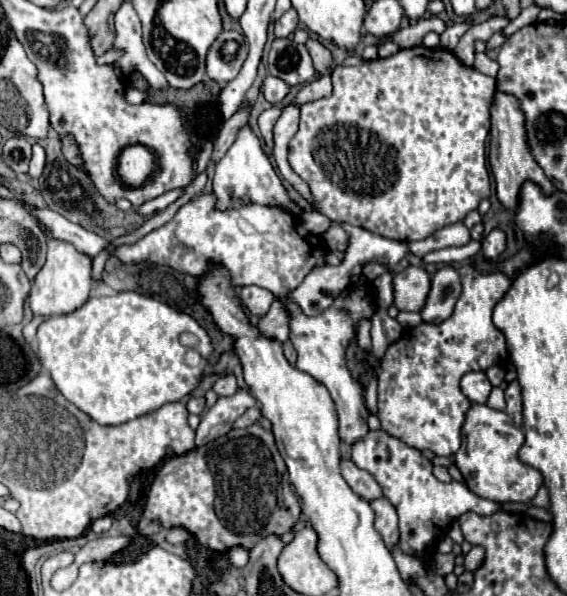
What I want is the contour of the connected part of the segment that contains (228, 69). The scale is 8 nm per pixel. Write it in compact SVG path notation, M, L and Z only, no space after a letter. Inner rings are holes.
M223 31L223 33L215 39L215 43L211 45L211 49L209 49L209 53L207 53L207 75L209 75L213 81L221 83L221 85L233 81L233 77L239 75L241 65L245 63L247 51L249 51L249 47L245 45L245 37L243 37L241 33L237 33L237 31ZM229 39L235 39L235 41L239 43L239 51L237 51L237 57L235 57L233 61L225 61L223 55L221 55L221 47L223 47L223 43L229 41Z

